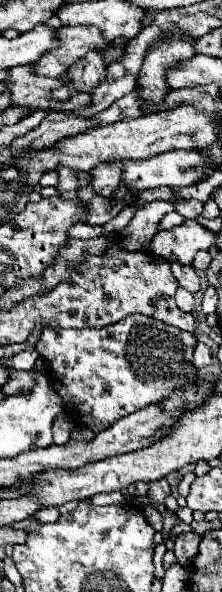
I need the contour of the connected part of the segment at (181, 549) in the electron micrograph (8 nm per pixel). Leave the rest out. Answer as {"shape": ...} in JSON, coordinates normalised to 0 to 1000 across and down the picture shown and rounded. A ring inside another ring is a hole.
{"shape":[[[878,897],[815,900],[788,907],[788,927],[779,931],[797,938],[797,948],[824,958],[851,958],[869,951],[869,941],[896,934],[896,917],[905,917],[905,904]]]}

